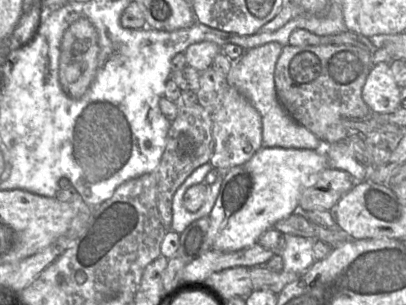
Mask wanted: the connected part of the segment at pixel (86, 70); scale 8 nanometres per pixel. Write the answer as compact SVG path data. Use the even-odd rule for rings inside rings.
M86 18L74 21L63 34L59 56L59 81L71 98L81 98L94 81L98 53L94 25Z

